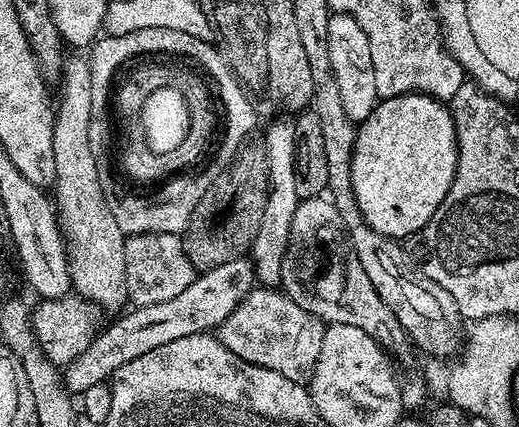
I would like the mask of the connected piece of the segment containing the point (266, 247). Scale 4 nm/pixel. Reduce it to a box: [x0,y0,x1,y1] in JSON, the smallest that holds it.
[252,119,300,288]

